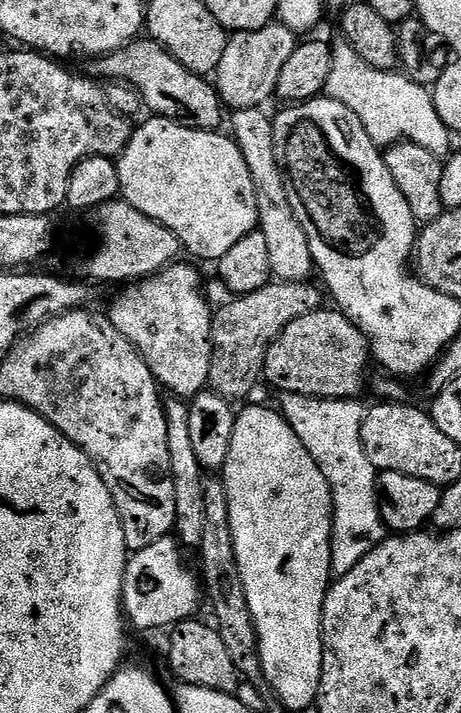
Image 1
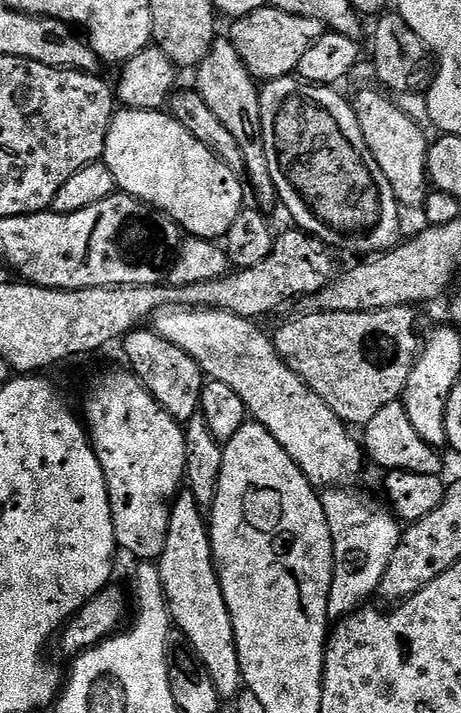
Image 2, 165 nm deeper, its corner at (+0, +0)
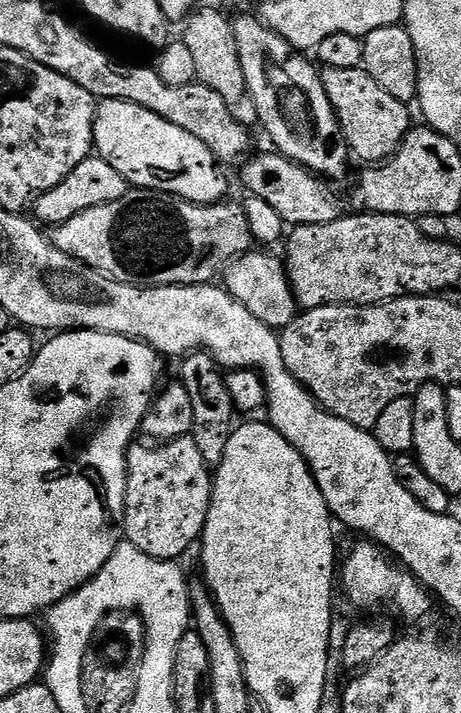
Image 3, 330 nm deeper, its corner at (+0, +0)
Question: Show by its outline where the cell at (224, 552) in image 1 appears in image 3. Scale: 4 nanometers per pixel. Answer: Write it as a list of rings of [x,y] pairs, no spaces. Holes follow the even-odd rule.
[[[189,352],[179,364],[179,381],[186,386],[194,405],[192,441],[202,453],[202,462],[206,462],[209,469],[215,470],[220,467],[222,458],[226,458],[226,445],[238,427],[238,413],[234,402],[230,402],[230,390],[226,390],[225,373],[209,352]]]

